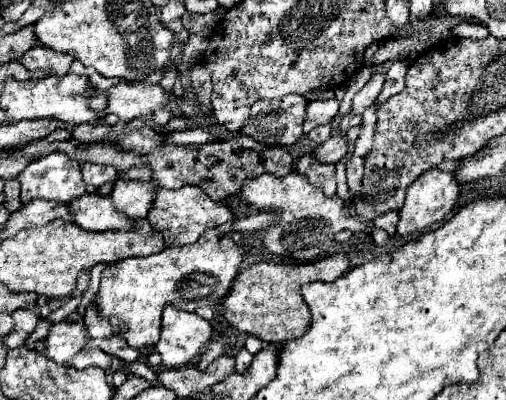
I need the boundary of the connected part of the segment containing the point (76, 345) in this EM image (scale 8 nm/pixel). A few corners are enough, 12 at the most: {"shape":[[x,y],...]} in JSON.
{"shape":[[70,313],[54,323],[46,359],[66,363],[88,341],[84,317]]}

